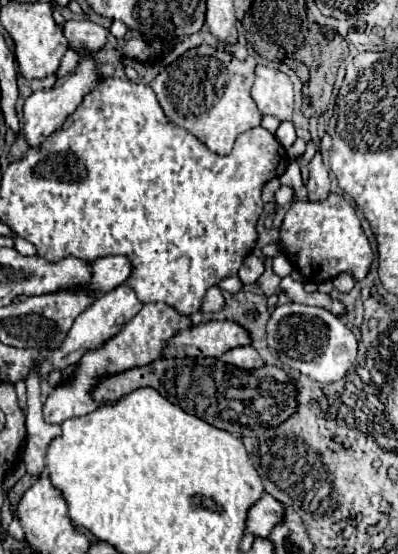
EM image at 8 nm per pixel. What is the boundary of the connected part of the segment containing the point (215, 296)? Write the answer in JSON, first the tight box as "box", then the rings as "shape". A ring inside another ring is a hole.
{"box":[201,286,225,312],"shape":[[[213,286],[213,288],[209,288],[207,294],[205,294],[205,300],[203,300],[201,310],[205,310],[205,312],[217,312],[217,310],[223,308],[223,302],[225,302],[225,300],[223,300],[221,290],[219,290],[217,286]]]}

